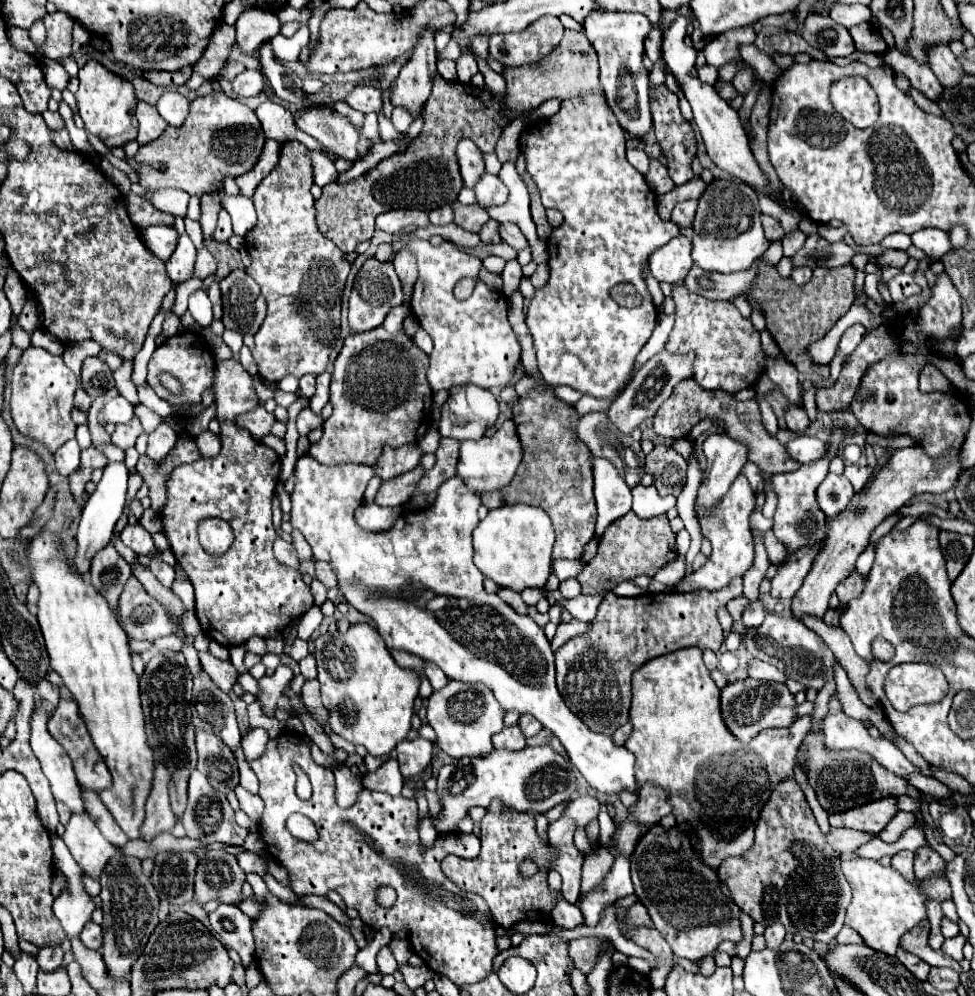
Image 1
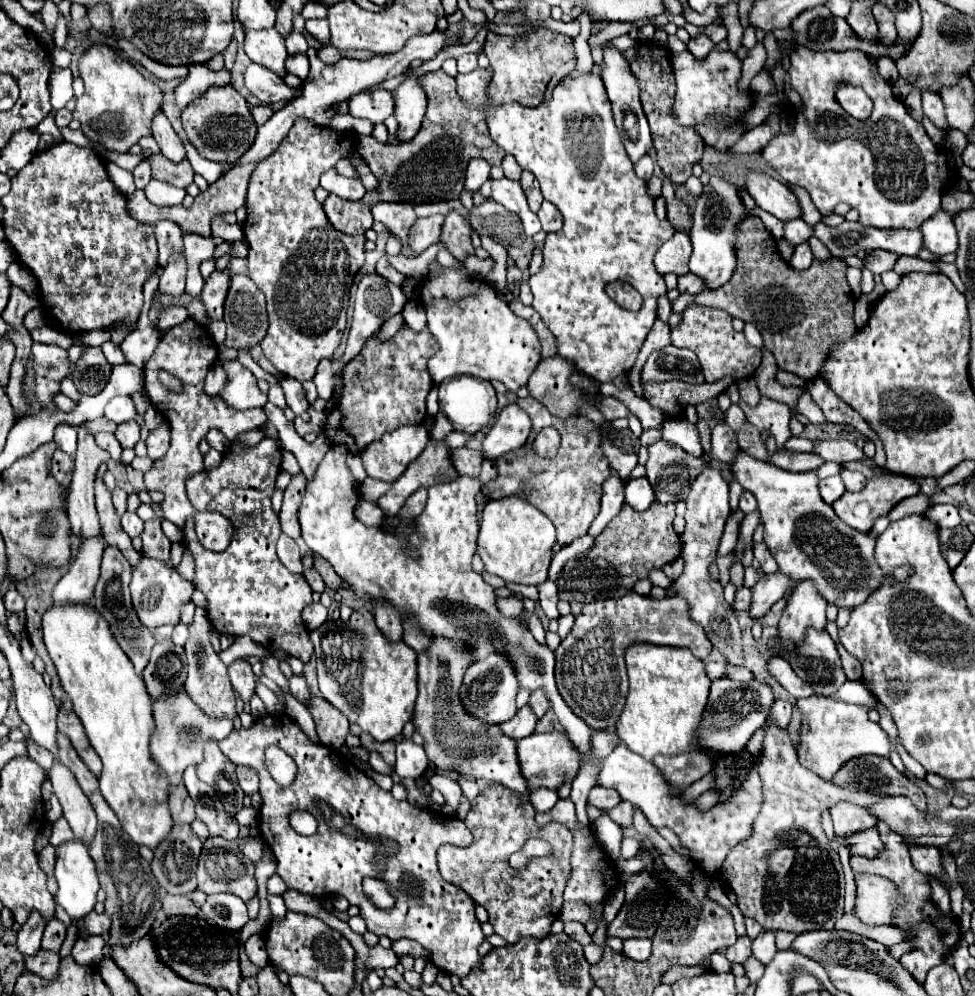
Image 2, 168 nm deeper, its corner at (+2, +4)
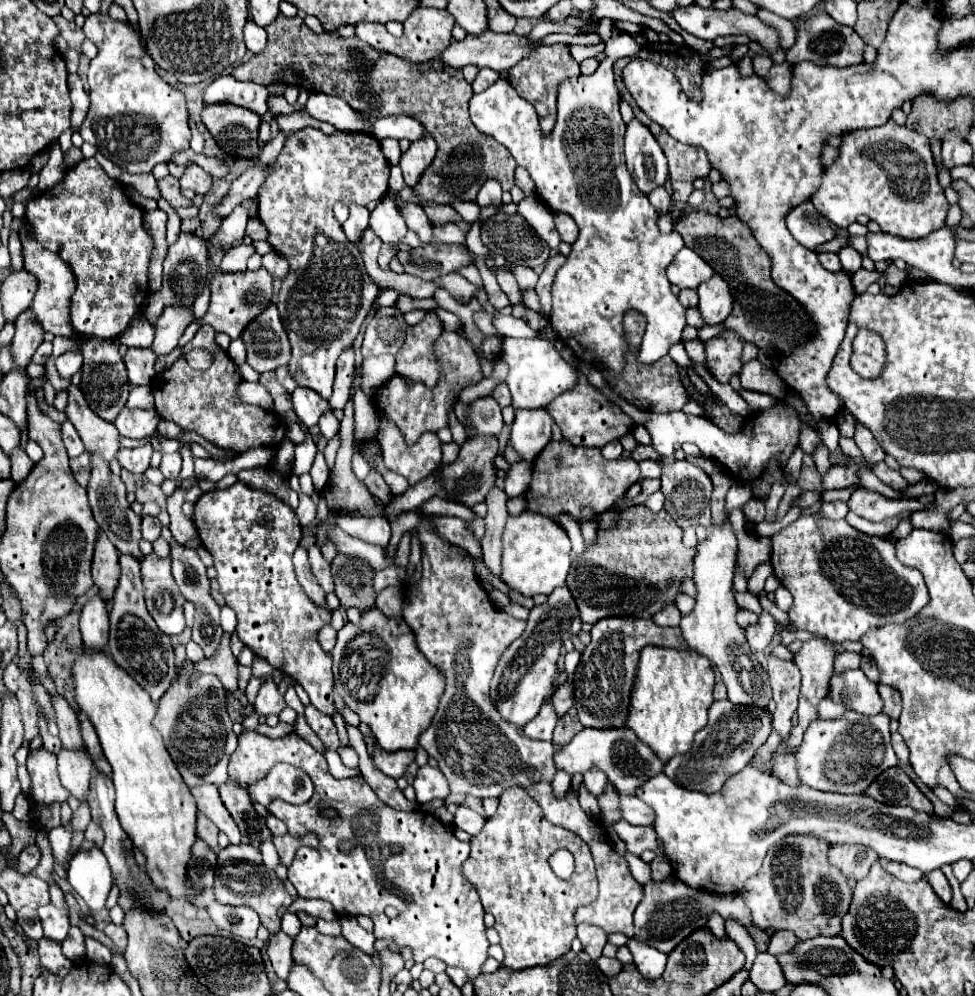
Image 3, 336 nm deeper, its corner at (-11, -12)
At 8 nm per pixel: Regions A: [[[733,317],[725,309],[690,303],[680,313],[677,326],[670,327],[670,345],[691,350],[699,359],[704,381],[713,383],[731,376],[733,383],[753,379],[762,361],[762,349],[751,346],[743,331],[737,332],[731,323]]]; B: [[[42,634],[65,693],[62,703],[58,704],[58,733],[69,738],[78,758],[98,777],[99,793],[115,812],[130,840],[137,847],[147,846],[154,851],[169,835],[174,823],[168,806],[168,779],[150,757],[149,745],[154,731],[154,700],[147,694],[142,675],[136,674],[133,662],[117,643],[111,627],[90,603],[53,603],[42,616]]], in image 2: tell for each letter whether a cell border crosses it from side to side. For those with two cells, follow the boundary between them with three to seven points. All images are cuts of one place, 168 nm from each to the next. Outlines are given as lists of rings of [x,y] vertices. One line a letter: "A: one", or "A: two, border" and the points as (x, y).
A: one
B: two, border (65, 696), (70, 699), (88, 742), (99, 756), (102, 769), (98, 777)

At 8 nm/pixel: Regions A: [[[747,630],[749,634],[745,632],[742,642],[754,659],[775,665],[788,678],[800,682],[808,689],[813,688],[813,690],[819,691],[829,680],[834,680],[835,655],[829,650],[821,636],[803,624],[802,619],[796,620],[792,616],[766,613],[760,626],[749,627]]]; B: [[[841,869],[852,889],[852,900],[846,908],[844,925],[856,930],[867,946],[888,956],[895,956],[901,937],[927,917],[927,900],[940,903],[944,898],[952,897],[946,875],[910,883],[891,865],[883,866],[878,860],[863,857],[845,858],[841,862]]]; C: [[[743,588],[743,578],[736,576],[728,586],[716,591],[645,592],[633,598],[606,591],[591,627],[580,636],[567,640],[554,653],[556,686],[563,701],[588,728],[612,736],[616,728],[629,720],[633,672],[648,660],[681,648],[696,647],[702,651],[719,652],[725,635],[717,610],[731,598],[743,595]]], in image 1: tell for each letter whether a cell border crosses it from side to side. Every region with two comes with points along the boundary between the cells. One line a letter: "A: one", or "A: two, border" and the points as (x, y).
A: one
B: one
C: one

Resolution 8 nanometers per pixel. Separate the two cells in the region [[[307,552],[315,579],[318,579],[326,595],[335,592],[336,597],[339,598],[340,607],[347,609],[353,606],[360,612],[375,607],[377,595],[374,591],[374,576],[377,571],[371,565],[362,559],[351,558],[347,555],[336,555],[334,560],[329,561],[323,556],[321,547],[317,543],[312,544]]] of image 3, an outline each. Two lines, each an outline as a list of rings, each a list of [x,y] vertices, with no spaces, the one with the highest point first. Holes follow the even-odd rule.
[[[317,543],[312,544],[312,546],[307,549],[307,552],[312,572],[315,579],[318,579],[320,586],[323,588],[323,592],[326,595],[335,592],[335,584],[331,575],[331,561],[323,556],[321,547],[317,545]]]
[[[336,555],[331,561],[331,575],[335,594],[342,608],[353,606],[365,612],[375,607],[377,598],[374,591],[375,569],[362,559],[347,555]]]

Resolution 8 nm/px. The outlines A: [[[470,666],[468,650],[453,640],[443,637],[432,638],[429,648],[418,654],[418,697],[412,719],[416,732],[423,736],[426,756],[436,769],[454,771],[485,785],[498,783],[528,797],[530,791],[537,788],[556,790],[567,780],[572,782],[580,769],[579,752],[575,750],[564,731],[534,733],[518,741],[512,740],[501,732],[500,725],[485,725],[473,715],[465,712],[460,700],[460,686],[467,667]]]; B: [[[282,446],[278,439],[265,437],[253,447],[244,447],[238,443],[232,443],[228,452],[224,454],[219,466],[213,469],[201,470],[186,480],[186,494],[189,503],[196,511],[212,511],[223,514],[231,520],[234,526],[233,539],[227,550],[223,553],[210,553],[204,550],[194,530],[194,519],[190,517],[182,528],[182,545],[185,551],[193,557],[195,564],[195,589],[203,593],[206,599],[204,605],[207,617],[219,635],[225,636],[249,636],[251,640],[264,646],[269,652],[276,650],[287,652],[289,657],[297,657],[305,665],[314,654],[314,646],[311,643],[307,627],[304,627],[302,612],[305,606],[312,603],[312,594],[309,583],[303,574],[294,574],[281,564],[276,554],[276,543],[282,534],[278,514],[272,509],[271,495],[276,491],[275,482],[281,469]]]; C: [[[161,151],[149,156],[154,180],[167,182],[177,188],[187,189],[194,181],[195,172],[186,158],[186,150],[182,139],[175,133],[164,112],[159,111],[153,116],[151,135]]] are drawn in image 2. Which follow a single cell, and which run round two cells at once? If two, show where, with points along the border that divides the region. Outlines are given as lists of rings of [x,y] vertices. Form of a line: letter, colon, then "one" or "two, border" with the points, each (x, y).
A: two, border (516, 741), (515, 751), (518, 768), (529, 791)
B: one
C: two, border (160, 151), (173, 162), (178, 162), (185, 158)

